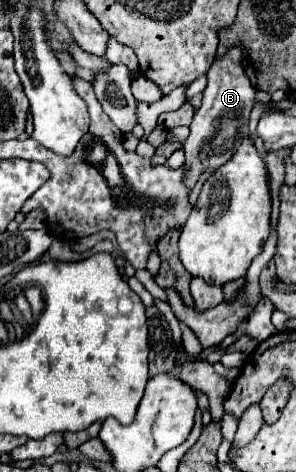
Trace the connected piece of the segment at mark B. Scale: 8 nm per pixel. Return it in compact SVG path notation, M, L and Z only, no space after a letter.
M231 48L227 52L227 56L217 58L207 72L209 84L203 92L203 104L195 112L193 122L189 126L191 134L183 144L185 166L187 166L185 184L189 188L195 186L197 178L201 176L201 172L205 168L219 168L221 164L231 160L231 156L235 154L235 148L239 148L243 138L249 136L247 126L249 126L249 112L251 112L253 104L269 100L269 96L261 94L259 90L255 90L251 86L249 78L243 72L241 56L243 56L243 48Z

